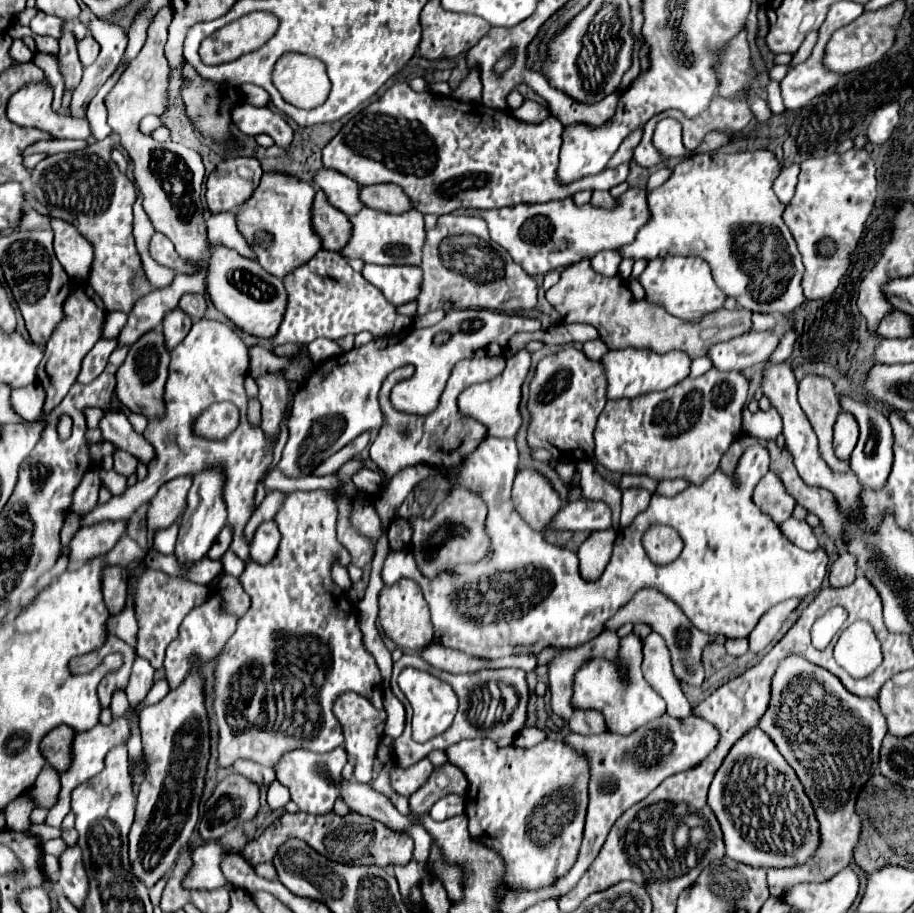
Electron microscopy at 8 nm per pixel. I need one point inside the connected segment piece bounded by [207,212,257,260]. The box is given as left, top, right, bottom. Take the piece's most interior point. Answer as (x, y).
(222, 227)

